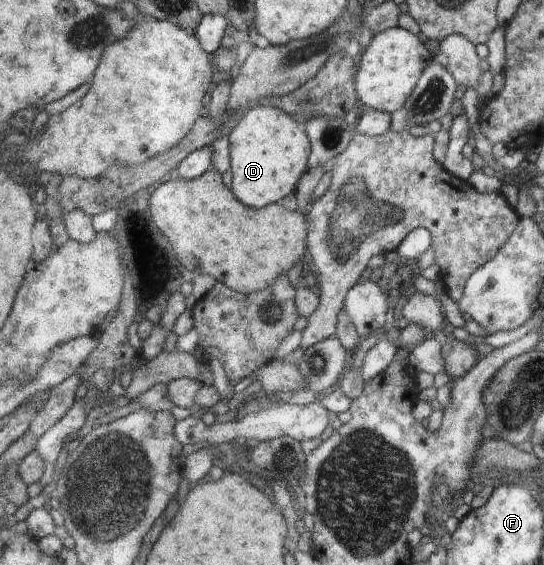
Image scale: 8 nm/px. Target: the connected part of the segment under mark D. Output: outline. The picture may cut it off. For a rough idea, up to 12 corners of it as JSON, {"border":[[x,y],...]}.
{"border":[[265,102],[228,135],[232,191],[260,209],[286,197],[310,141]]}

